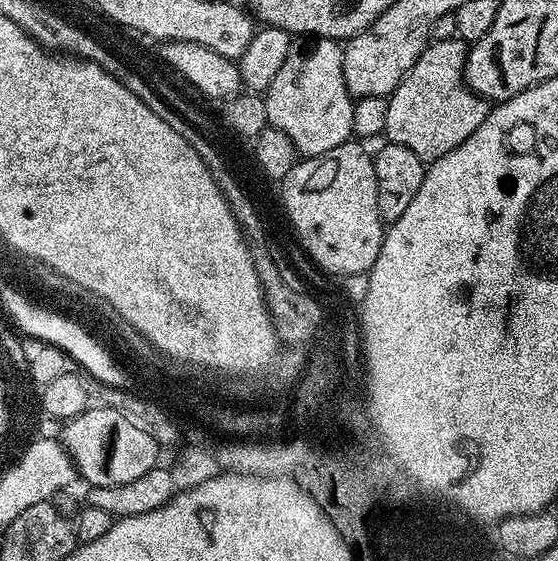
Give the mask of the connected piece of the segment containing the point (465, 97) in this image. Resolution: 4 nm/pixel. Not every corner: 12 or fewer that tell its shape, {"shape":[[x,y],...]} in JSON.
{"shape":[[434,39],[386,99],[385,138],[427,165],[491,104],[467,44]]}

